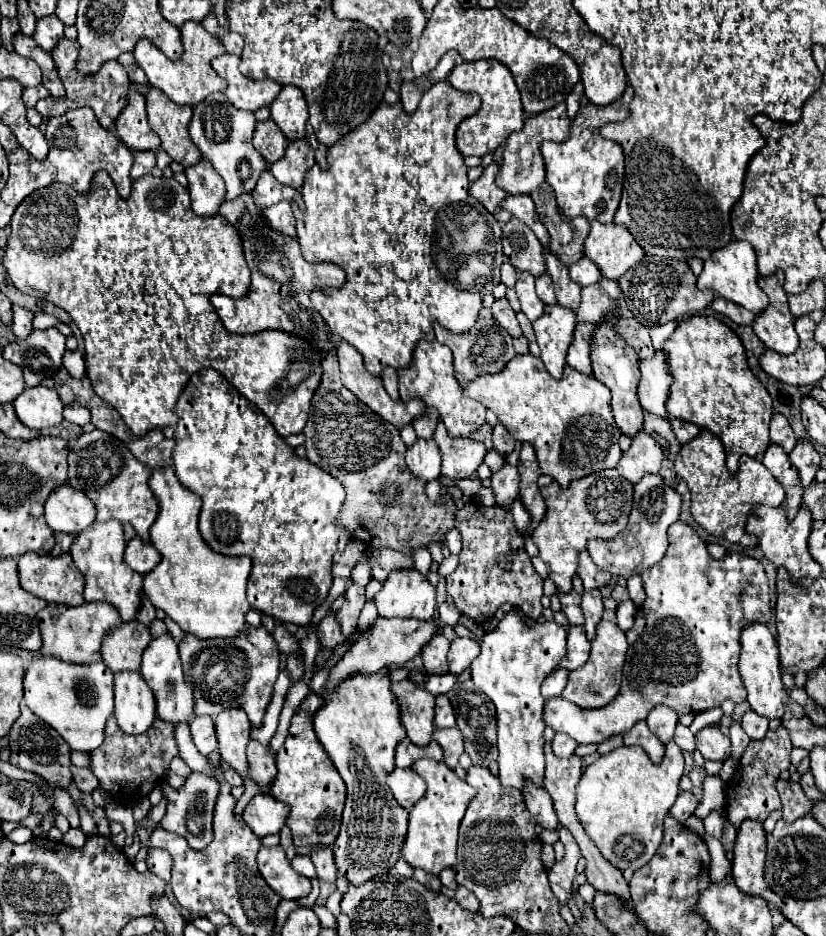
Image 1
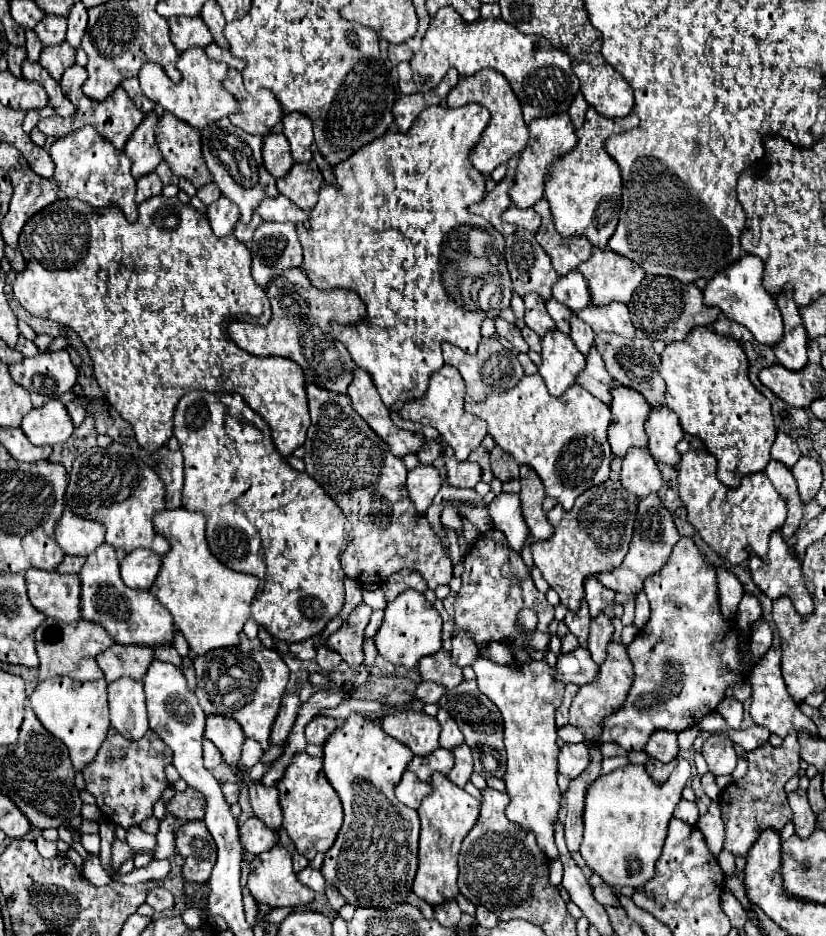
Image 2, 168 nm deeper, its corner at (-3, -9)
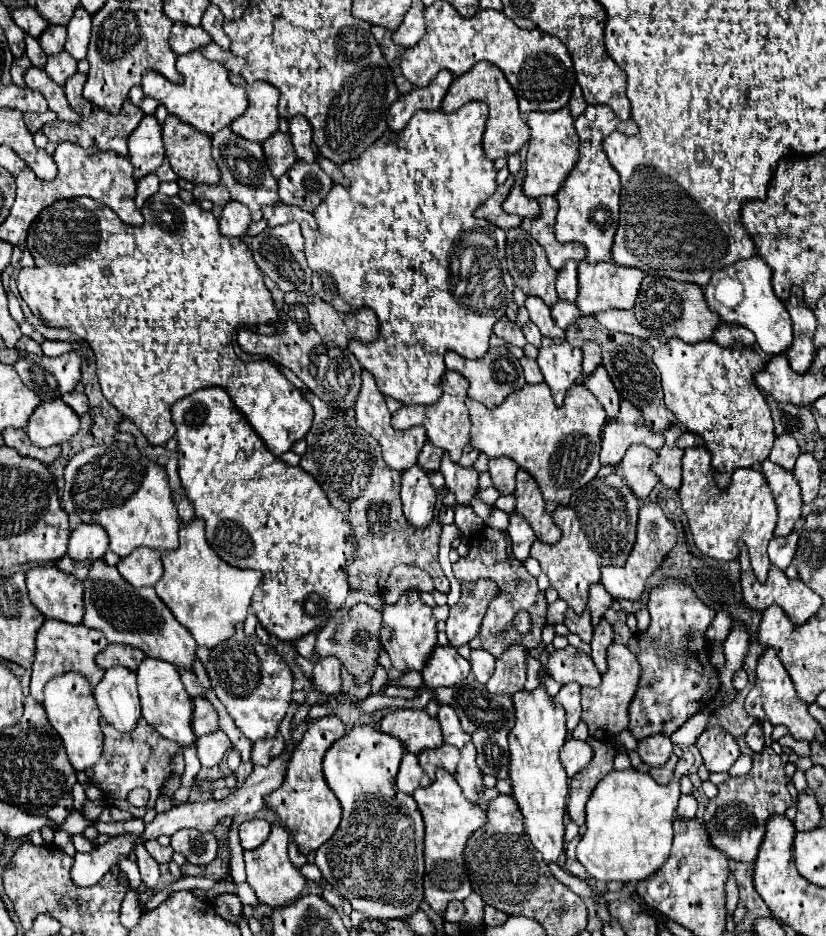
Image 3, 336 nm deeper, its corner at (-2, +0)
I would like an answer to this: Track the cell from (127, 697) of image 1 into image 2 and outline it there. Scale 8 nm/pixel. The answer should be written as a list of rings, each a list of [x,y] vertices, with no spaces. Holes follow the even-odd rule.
[[[117,679],[107,687],[111,727],[125,739],[141,739],[149,729],[143,683],[137,679]]]

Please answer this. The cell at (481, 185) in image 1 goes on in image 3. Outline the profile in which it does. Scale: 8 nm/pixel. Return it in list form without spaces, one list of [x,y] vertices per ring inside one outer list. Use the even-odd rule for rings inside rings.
[[[510,174],[508,180],[506,180],[502,186],[498,186],[496,192],[494,192],[484,204],[480,204],[480,206],[474,210],[474,216],[476,216],[476,218],[486,218],[488,222],[500,226],[502,230],[510,230],[510,228],[520,226],[520,220],[522,220],[520,216],[506,214],[506,212],[502,210],[502,202],[504,202],[506,196],[510,194],[514,182],[516,182],[516,176]]]

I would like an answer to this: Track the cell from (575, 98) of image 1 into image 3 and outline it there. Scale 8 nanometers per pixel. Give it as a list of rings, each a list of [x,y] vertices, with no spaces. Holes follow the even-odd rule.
[[[574,86],[574,90],[572,90],[572,98],[570,98],[570,102],[568,102],[568,108],[570,108],[570,112],[572,112],[574,118],[578,118],[578,116],[584,112],[584,108],[586,108],[586,100],[582,98],[582,90],[580,90],[580,86]]]

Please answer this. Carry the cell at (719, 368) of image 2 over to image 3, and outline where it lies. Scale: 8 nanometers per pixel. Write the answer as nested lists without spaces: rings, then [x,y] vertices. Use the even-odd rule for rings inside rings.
[[[670,338],[654,352],[652,360],[662,374],[666,406],[684,428],[704,438],[720,488],[730,484],[736,468],[758,466],[768,458],[774,442],[774,424],[766,398],[754,384],[754,374],[762,369],[762,360],[754,348],[724,348],[714,340],[686,344]]]

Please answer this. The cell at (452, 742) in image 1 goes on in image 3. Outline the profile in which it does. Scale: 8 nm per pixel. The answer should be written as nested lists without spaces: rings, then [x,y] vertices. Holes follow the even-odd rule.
[[[468,742],[462,750],[460,750],[460,762],[458,762],[458,768],[456,768],[456,782],[460,784],[462,792],[466,798],[470,798],[470,802],[476,802],[480,804],[482,808],[486,808],[480,800],[480,794],[482,794],[482,772],[478,770],[476,762],[476,750],[474,750],[474,744]]]

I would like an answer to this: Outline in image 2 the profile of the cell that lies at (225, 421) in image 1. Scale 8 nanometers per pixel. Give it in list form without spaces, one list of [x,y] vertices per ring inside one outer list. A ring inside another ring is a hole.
[[[191,391],[177,403],[173,421],[173,435],[185,459],[183,507],[207,517],[207,543],[223,565],[261,579],[259,595],[251,603],[251,617],[287,643],[319,635],[343,609],[345,575],[339,557],[349,539],[345,515],[315,479],[289,467],[271,441],[269,425],[237,393]]]

